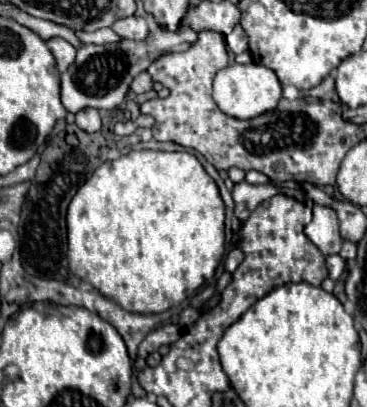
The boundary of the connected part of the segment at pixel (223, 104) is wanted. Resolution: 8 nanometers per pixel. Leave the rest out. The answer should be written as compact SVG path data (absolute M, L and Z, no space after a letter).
M231 64L217 72L213 80L213 100L221 112L231 118L249 120L277 108L281 98L281 82L273 70L261 64Z

